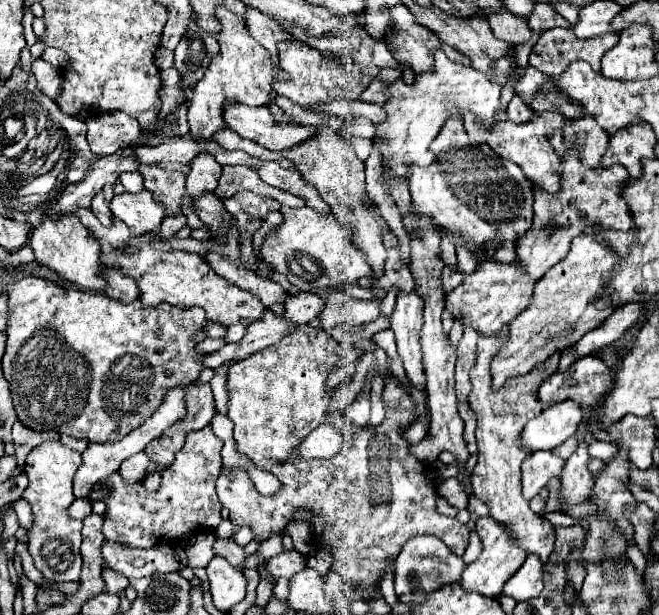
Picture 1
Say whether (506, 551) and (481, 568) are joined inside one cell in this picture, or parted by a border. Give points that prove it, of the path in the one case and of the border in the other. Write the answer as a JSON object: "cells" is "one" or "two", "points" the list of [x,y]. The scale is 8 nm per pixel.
{"cells":"one","points":[[494,563]]}

